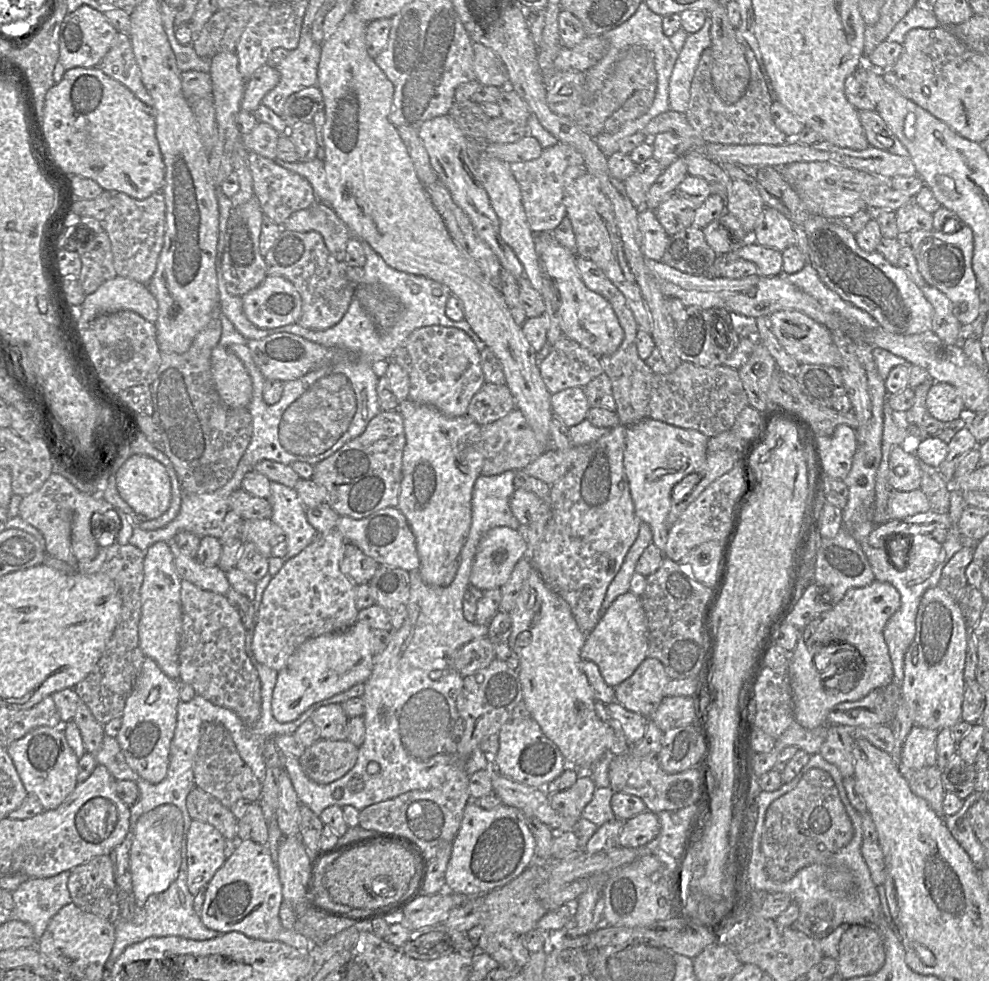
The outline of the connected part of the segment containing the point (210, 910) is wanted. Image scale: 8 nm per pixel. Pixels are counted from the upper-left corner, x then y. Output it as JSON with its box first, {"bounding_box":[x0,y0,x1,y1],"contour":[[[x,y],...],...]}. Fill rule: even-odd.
{"bounding_box":[200,840,310,950],"contour":[[[238,840],[232,855],[216,871],[206,886],[200,910],[203,924],[221,933],[239,932],[253,939],[279,941],[300,950],[310,950],[308,938],[283,927],[279,911],[283,902],[278,865],[273,862],[268,845]]]}

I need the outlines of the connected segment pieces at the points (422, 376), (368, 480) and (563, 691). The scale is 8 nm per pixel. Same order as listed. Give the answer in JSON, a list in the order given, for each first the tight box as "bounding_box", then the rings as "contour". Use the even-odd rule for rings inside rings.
[{"bounding_box":[387,325,485,417],"contour":[[[440,325],[414,330],[387,359],[400,365],[409,375],[408,399],[436,408],[448,417],[467,414],[472,397],[485,383],[480,351],[464,331]]]},{"bounding_box":[311,409,405,519],"contour":[[[397,409],[380,412],[360,435],[315,464],[311,480],[327,490],[326,503],[340,516],[361,519],[387,507],[396,508],[405,443],[403,419]]]},{"bounding_box":[509,567,613,773],"contour":[[[534,567],[524,582],[509,615],[512,623],[509,645],[518,660],[522,700],[530,712],[530,717],[538,723],[544,735],[557,746],[565,759],[566,768],[573,767],[580,773],[589,772],[597,760],[610,755],[613,731],[597,716],[596,699],[581,667],[581,649],[586,635],[578,627],[569,604],[544,583]]]}]

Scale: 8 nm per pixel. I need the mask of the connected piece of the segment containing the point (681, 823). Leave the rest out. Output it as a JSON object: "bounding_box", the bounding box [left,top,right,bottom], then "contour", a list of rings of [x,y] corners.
{"bounding_box":[654,805,697,860],"contour":[[[694,805],[677,811],[662,811],[657,814],[660,833],[654,844],[675,860],[680,856],[688,827],[697,812]]]}

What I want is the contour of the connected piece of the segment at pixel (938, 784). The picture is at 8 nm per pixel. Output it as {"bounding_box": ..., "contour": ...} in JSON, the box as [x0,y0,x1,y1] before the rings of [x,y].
{"bounding_box":[899,762,946,819],"contour":[[[900,762],[899,769],[907,780],[910,789],[918,797],[924,799],[934,812],[945,819],[943,801],[946,791],[942,783],[942,769],[937,765],[921,769],[909,768]]]}

